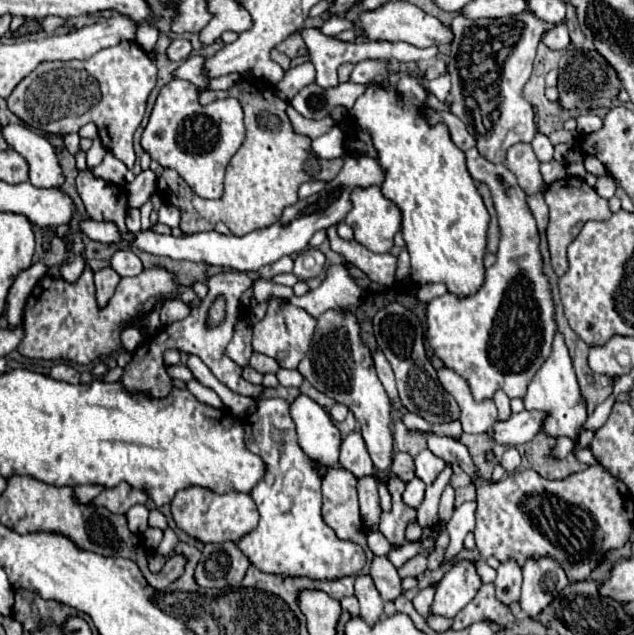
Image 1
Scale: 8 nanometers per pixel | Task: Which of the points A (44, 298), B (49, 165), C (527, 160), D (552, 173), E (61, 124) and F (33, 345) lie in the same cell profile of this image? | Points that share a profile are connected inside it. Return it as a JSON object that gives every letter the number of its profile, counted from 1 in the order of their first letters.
{"A":1,"B":2,"C":3,"D":4,"E":5,"F":1}

